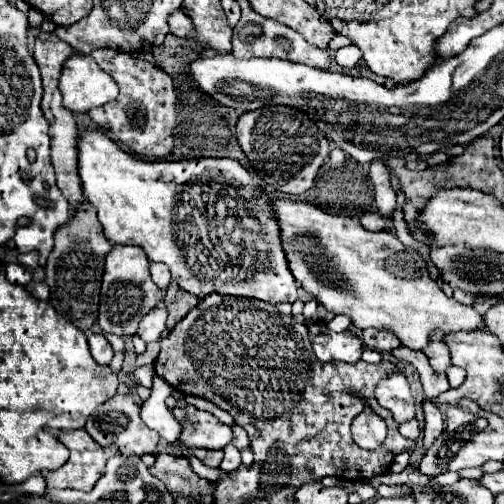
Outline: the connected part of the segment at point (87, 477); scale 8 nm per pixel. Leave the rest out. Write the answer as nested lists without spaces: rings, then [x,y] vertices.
[[[61,430],[57,436],[71,452],[69,460],[51,472],[45,472],[47,488],[77,488],[89,492],[105,472],[105,462],[119,450],[115,444],[101,447],[81,430]]]

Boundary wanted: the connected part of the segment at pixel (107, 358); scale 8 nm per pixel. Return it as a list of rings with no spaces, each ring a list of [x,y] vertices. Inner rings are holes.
[[[91,334],[89,336],[89,350],[91,350],[91,356],[95,358],[95,362],[101,366],[109,364],[113,358],[113,350],[109,348],[105,334]]]

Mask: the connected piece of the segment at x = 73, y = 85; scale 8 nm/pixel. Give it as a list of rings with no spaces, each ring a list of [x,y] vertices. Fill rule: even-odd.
[[[73,54],[63,64],[59,90],[63,94],[63,106],[71,112],[89,112],[119,94],[115,80],[85,54]]]

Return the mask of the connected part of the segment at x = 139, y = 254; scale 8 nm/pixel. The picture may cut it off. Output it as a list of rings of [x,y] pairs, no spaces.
[[[115,244],[111,248],[105,258],[105,274],[99,300],[99,326],[103,332],[117,336],[133,336],[141,318],[163,300],[163,290],[159,290],[149,276],[149,264],[151,262],[145,256],[143,248],[131,244]]]

